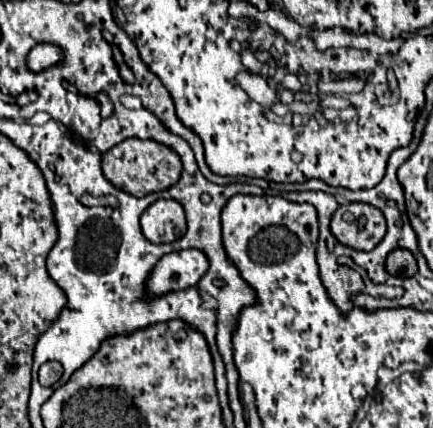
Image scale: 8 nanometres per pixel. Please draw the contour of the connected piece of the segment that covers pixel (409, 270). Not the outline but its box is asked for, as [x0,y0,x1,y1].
[385,249,417,277]

